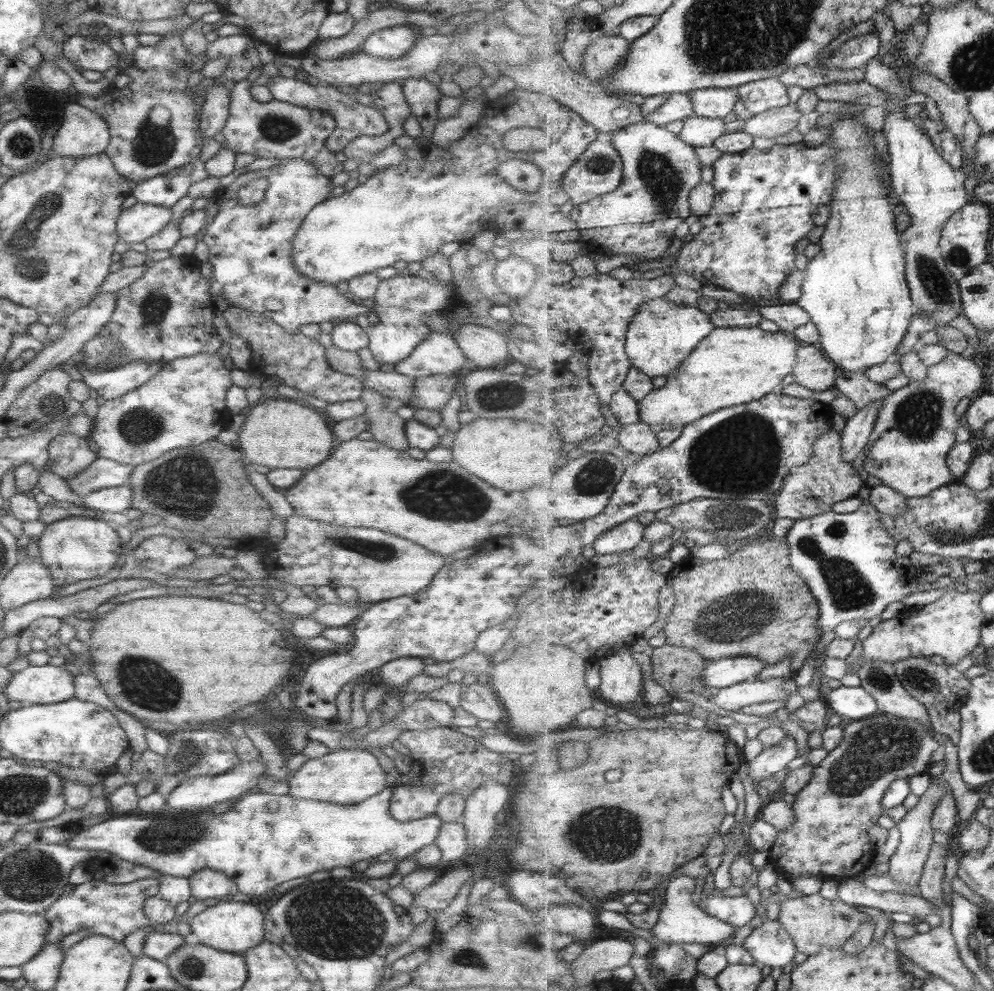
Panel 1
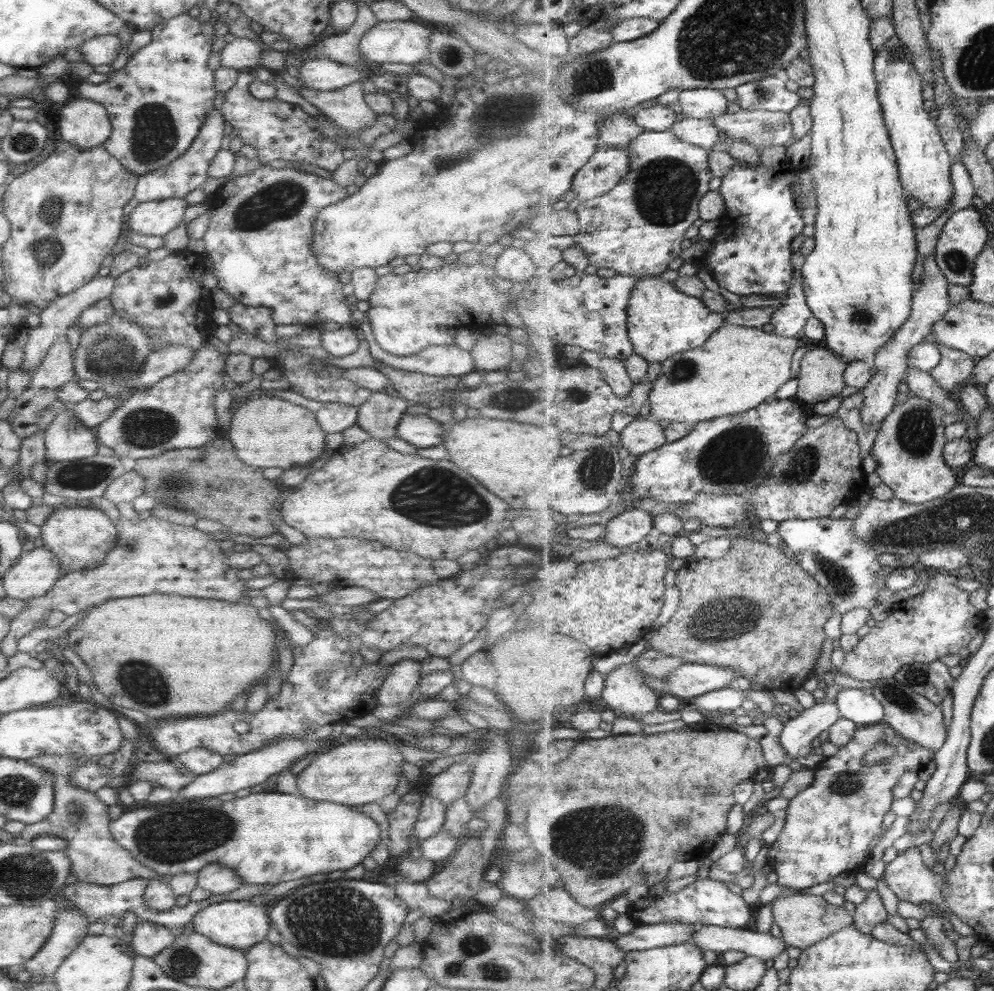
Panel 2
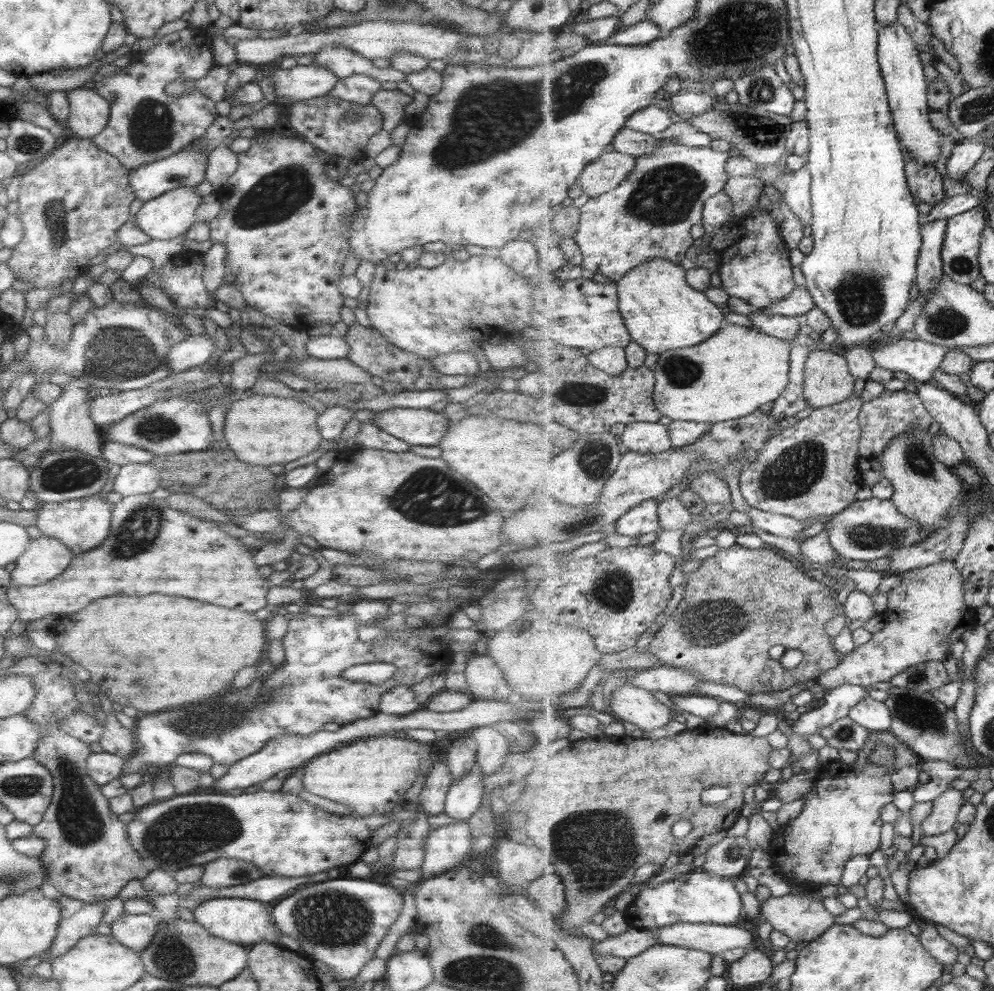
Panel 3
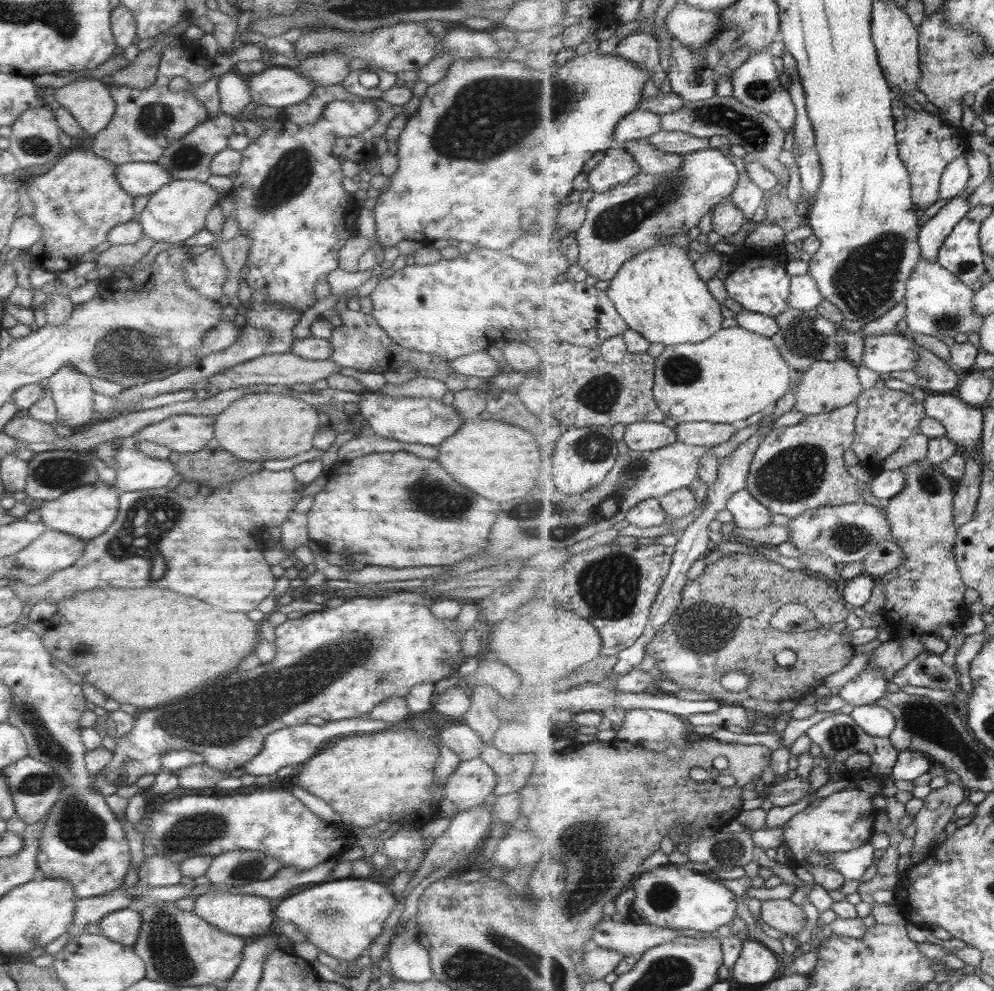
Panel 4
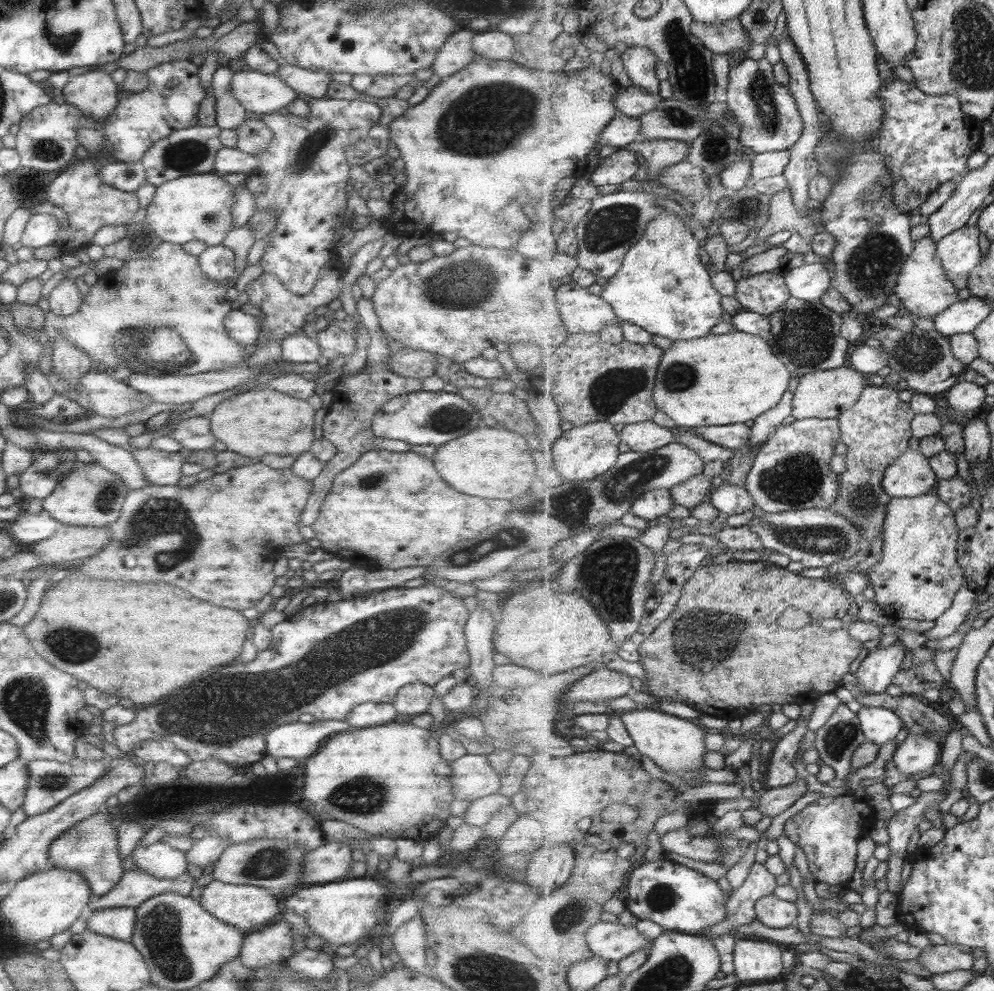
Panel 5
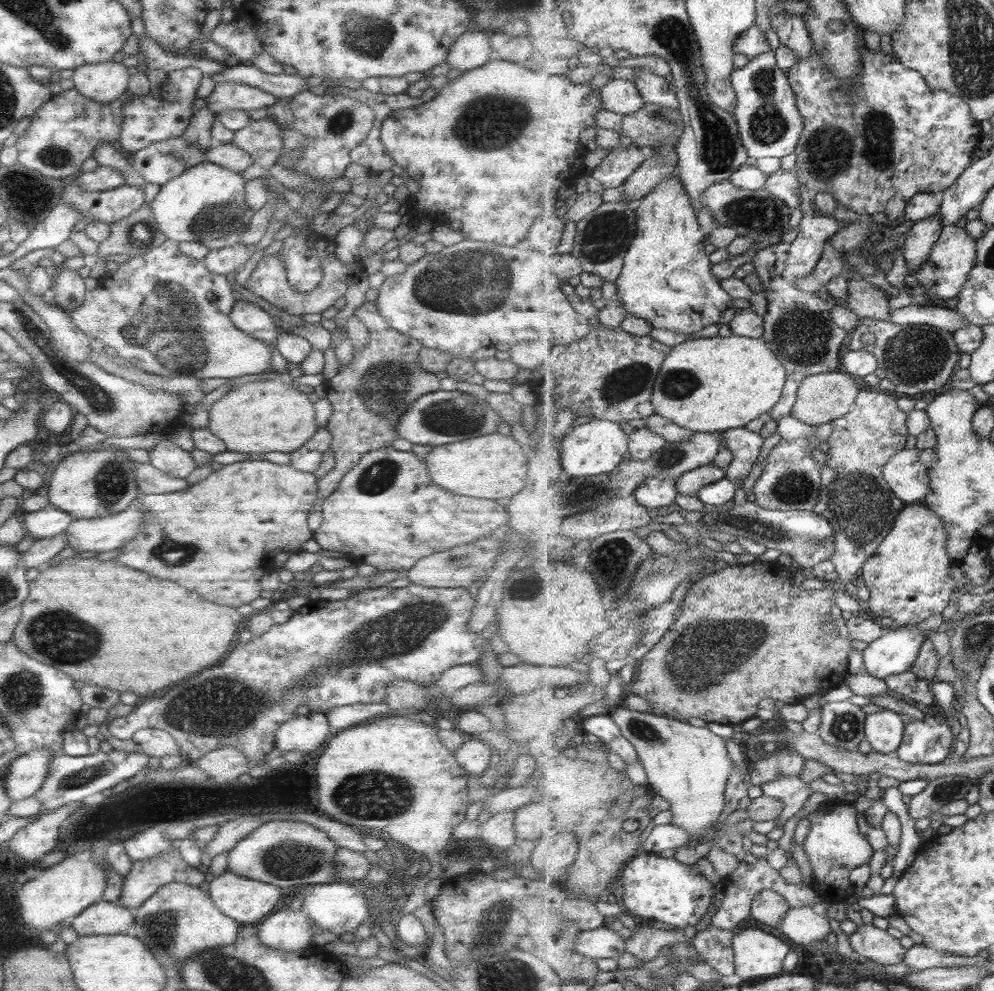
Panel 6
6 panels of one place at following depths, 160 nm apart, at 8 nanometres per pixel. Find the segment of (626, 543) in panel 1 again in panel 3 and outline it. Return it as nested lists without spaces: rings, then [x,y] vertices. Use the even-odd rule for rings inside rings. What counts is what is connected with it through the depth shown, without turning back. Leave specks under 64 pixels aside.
[[[649,500],[624,514],[615,523],[616,532],[625,536],[639,537],[659,530],[658,503]]]

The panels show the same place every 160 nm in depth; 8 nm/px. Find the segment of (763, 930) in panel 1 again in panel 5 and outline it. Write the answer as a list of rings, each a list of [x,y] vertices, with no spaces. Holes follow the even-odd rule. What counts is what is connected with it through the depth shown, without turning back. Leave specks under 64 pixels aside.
[[[603,921],[589,927],[586,939],[595,955],[617,962],[648,948],[654,941],[635,925]]]

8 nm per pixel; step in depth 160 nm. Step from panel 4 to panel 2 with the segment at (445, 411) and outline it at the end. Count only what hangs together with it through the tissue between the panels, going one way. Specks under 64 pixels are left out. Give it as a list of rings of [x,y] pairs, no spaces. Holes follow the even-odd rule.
[[[423,414],[404,415],[396,426],[396,437],[411,444],[416,449],[429,448],[442,442],[444,429]]]

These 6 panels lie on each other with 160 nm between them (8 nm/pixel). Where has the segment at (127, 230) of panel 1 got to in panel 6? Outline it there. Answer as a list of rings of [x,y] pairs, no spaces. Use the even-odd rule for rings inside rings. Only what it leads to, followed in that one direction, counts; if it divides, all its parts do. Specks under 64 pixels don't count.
[[[208,161],[193,168],[184,170],[181,174],[171,178],[165,184],[159,185],[159,190],[148,207],[151,212],[153,232],[161,233],[165,239],[179,242],[199,242],[208,250],[219,250],[239,243],[241,232],[249,224],[253,212],[245,204],[243,198],[243,177],[239,172],[231,172]]]

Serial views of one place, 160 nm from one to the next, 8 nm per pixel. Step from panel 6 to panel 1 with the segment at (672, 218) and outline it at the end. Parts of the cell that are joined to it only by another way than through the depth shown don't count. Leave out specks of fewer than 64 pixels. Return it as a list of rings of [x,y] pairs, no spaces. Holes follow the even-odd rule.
[[[664,297],[643,304],[628,327],[626,352],[631,365],[647,376],[668,376],[717,328],[709,313],[698,306],[677,305]]]

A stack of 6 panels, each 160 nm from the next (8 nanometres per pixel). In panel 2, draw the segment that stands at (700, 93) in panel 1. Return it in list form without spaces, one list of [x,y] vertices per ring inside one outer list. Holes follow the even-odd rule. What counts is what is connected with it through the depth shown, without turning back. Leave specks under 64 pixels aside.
[[[697,88],[680,91],[677,107],[685,117],[715,119],[728,112],[729,103],[721,90]]]

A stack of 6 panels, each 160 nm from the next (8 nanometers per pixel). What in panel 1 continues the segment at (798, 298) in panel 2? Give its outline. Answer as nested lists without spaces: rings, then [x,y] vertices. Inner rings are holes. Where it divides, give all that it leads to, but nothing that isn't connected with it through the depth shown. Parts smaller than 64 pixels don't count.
[[[781,304],[775,306],[759,305],[752,307],[757,309],[761,316],[774,322],[785,333],[793,333],[800,326],[805,326],[812,321],[811,315],[797,304]]]

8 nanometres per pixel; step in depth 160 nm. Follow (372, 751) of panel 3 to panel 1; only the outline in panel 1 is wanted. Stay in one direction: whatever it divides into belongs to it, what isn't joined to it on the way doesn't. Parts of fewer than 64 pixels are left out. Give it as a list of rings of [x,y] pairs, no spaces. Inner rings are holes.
[[[352,747],[328,752],[320,758],[307,760],[288,780],[287,795],[301,800],[314,800],[341,806],[354,805],[385,788],[386,774],[383,773],[377,757],[368,751]]]

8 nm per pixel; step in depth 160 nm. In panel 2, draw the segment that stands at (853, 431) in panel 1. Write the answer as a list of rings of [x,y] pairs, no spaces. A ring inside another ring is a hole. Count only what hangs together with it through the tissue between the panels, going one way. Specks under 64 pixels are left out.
[[[930,255],[923,260],[922,283],[919,290],[916,290],[914,300],[912,301],[912,313],[910,319],[891,337],[891,340],[879,350],[875,355],[875,367],[877,372],[869,381],[869,384],[861,391],[864,394],[863,408],[861,416],[864,423],[871,425],[874,430],[878,431],[882,427],[882,422],[895,410],[898,403],[897,397],[899,384],[903,382],[905,374],[908,374],[909,353],[914,346],[923,344],[925,338],[932,334],[933,327],[944,320],[949,312],[951,302],[949,302],[949,294],[947,294],[947,286],[949,280],[945,277],[943,271],[939,267],[935,255]]]

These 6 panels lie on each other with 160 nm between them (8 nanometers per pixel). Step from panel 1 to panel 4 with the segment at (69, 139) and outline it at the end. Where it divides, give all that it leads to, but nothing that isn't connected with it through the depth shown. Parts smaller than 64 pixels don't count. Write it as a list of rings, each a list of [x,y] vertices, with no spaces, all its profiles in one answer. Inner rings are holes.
[[[77,78],[55,89],[53,100],[71,113],[79,128],[87,134],[95,134],[105,128],[114,111],[114,100],[108,85],[100,79]]]

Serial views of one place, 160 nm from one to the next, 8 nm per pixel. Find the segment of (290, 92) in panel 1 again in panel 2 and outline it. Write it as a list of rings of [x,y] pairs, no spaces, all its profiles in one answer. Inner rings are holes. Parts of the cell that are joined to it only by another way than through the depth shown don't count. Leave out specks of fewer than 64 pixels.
[[[363,81],[337,90],[316,91],[298,85],[293,88],[305,102],[315,106],[320,114],[324,114],[340,130],[353,132],[371,127],[376,119],[376,114],[365,104],[361,90]]]

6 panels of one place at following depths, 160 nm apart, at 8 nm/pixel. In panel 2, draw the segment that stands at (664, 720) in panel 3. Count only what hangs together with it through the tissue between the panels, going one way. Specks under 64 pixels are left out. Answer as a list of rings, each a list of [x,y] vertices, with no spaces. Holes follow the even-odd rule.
[[[633,662],[618,665],[606,674],[603,703],[615,714],[639,718],[660,711],[661,693],[649,688]]]

